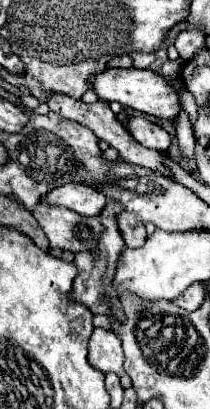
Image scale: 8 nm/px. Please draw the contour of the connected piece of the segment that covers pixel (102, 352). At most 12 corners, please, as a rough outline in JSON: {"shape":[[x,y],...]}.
{"shape":[[93,329],[89,363],[117,373],[125,389],[121,341],[113,331]]}

